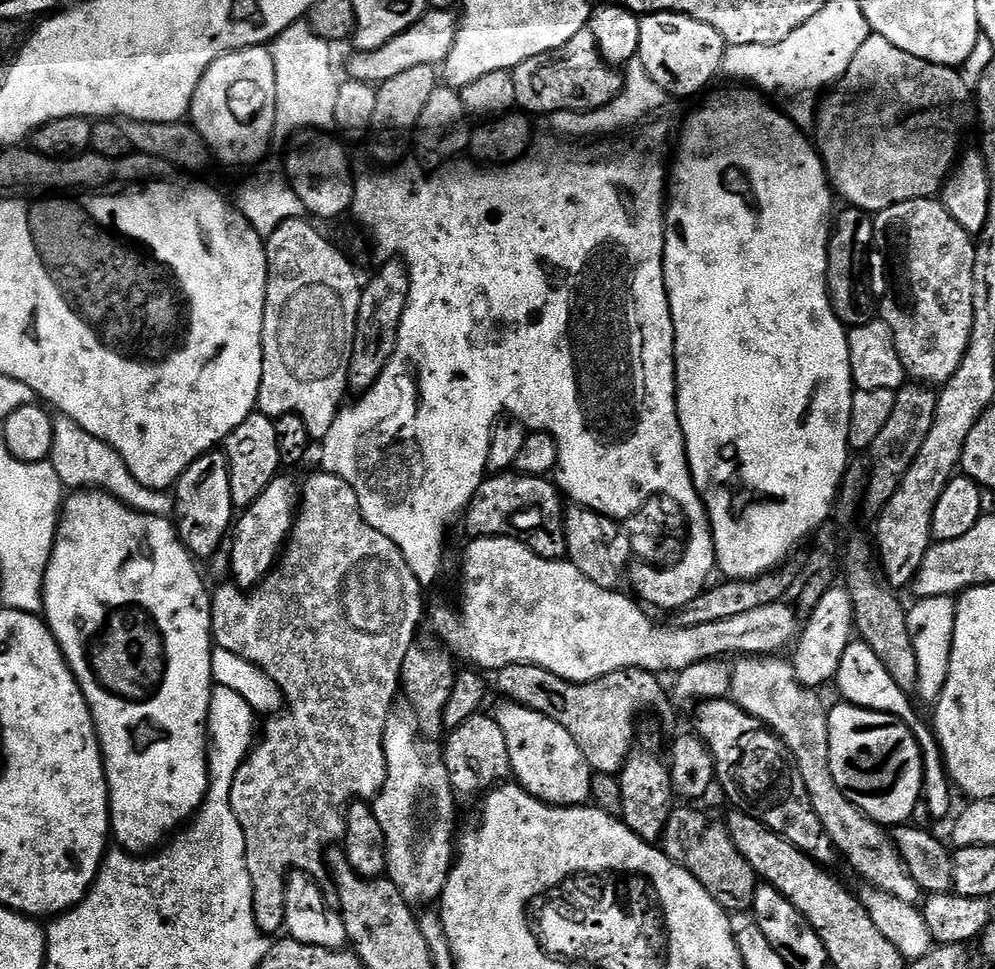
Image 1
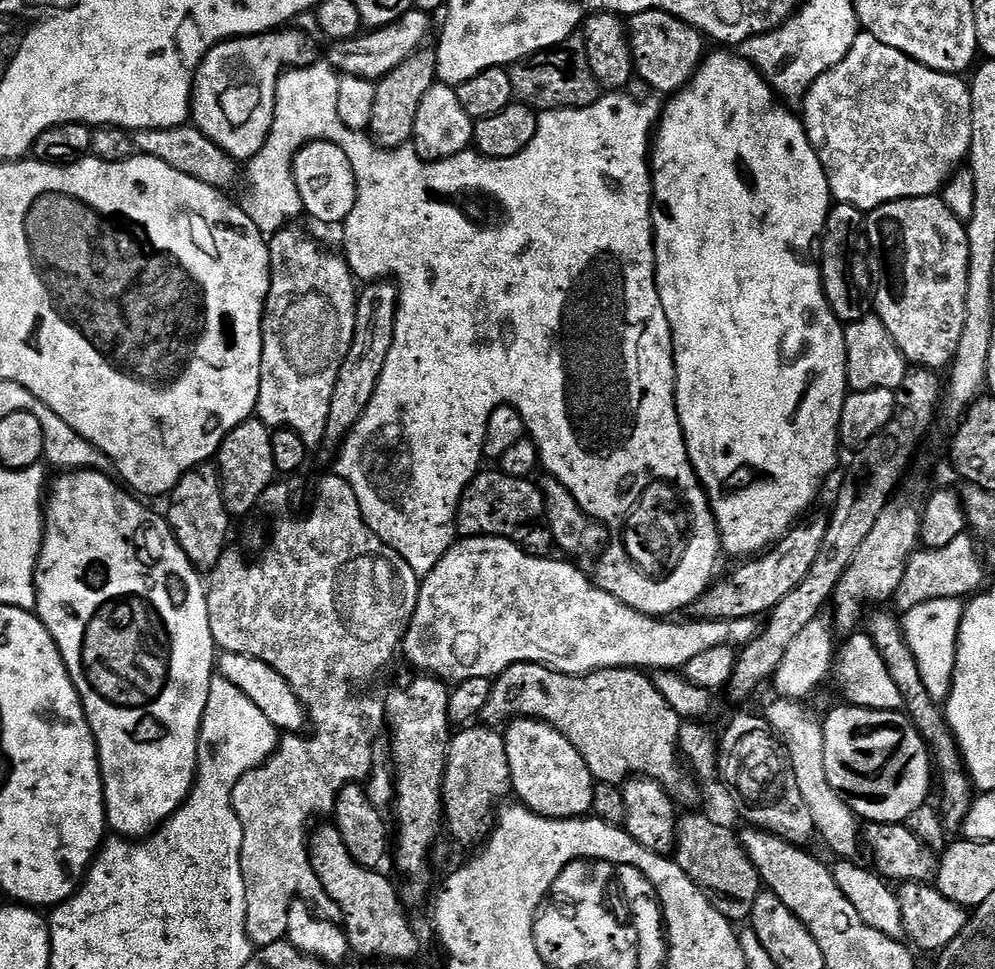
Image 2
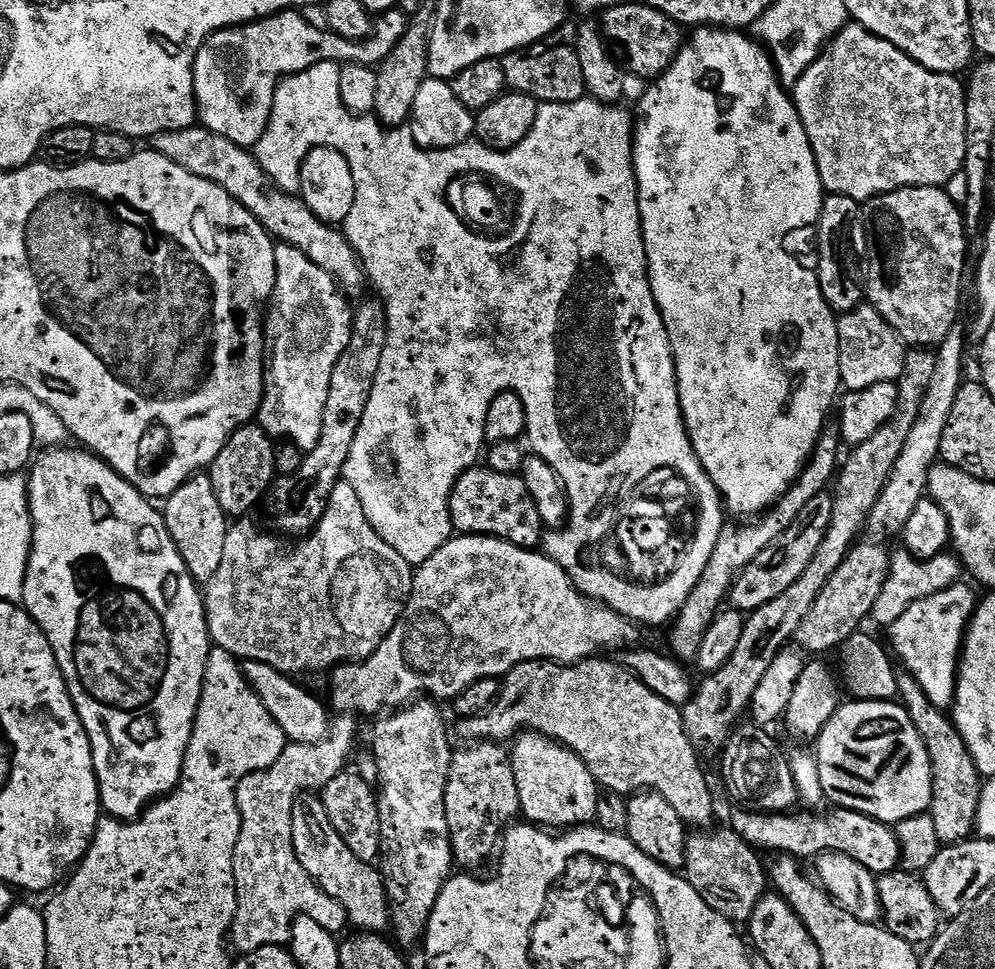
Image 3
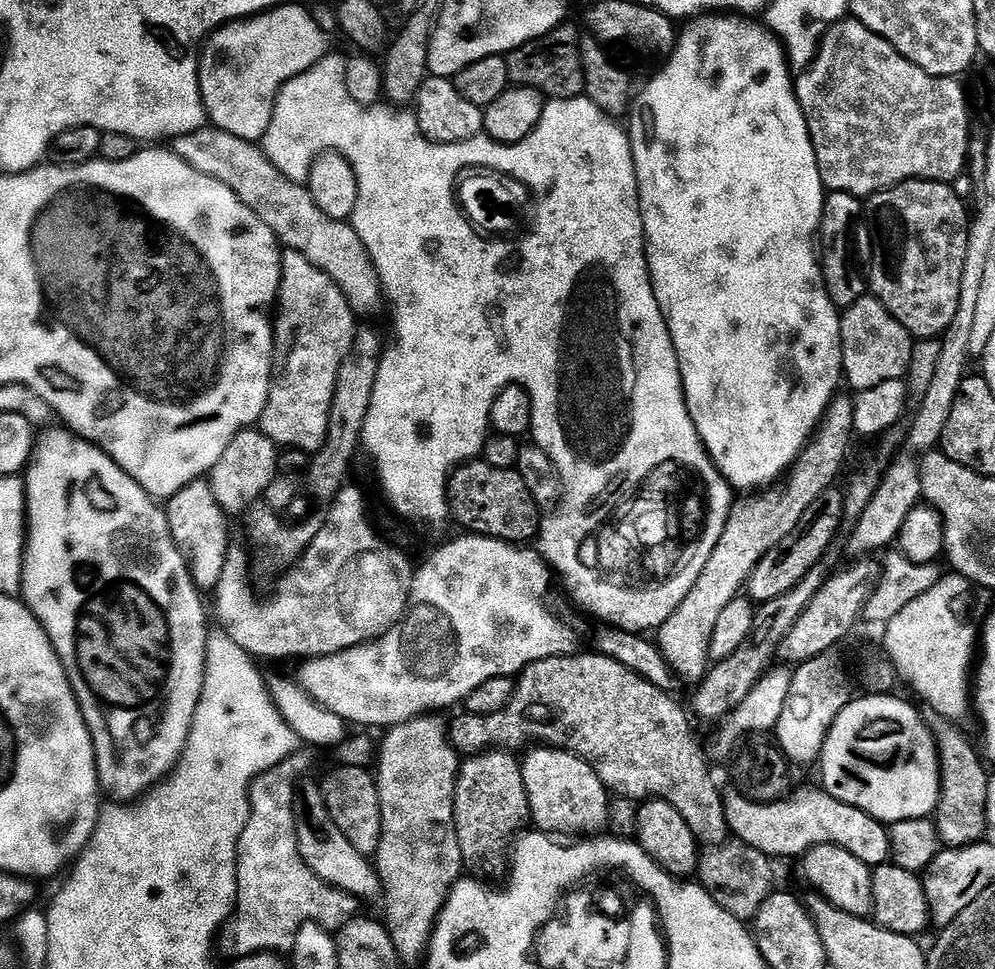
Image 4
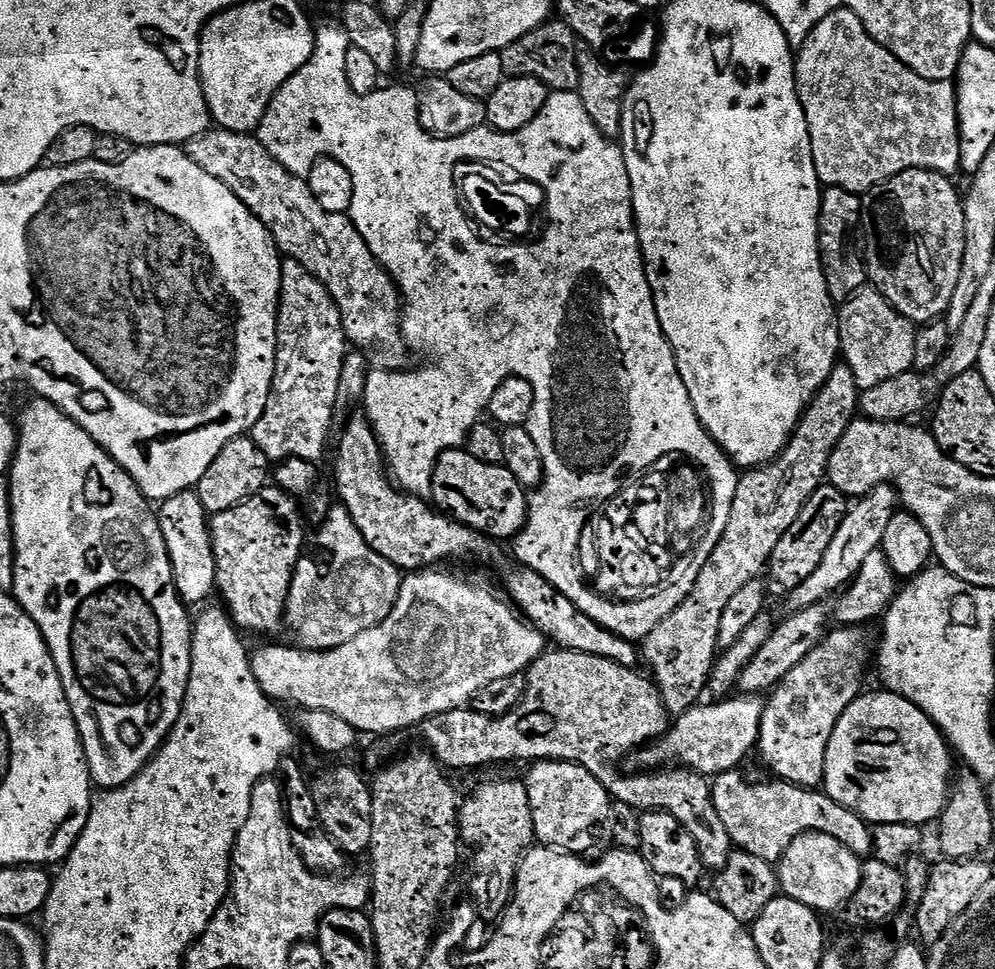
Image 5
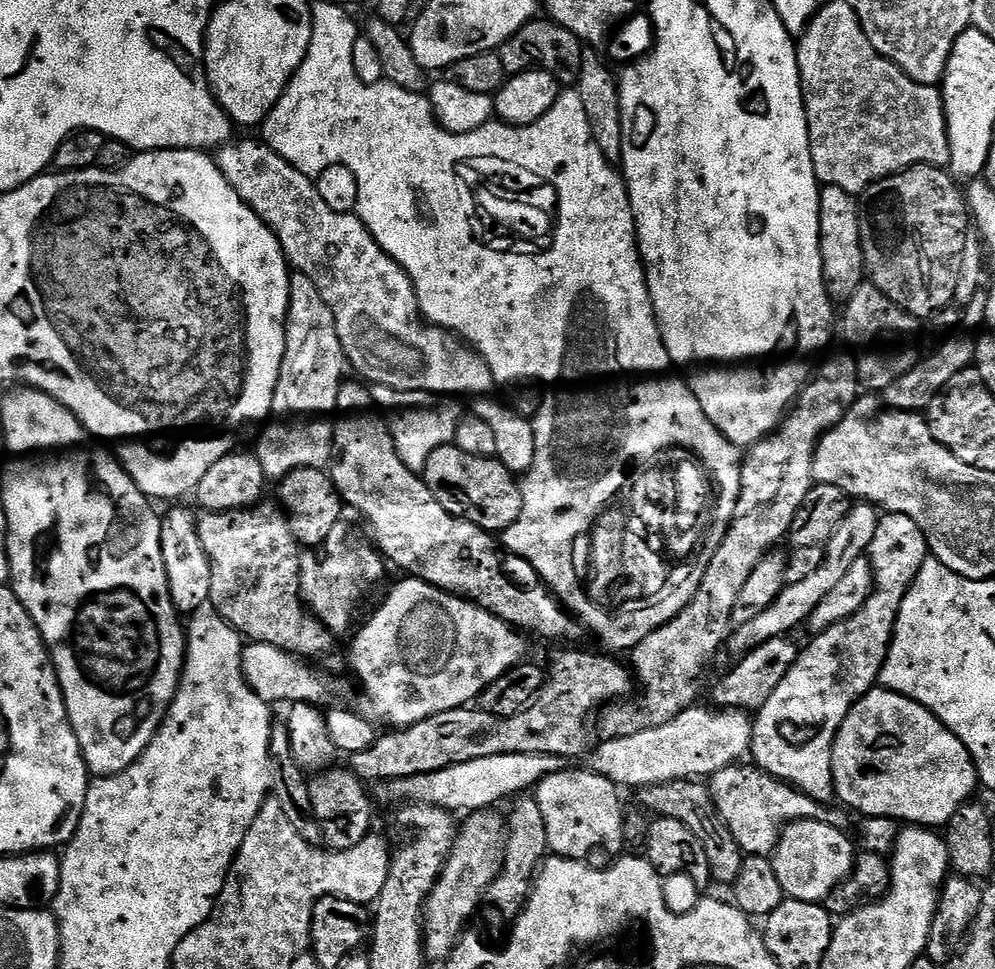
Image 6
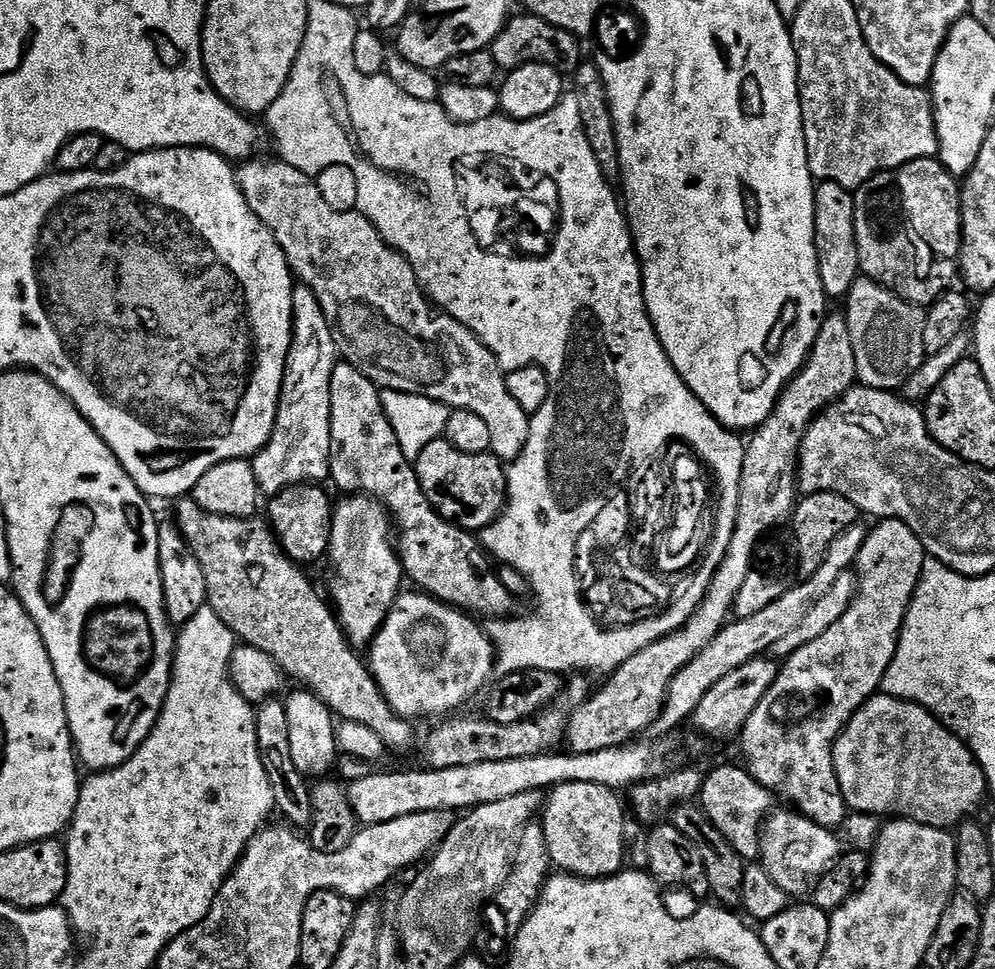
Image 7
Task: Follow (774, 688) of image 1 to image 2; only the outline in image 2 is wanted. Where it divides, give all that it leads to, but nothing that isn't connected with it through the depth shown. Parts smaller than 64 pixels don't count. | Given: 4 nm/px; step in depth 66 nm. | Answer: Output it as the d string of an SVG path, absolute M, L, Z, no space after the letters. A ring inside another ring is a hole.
M773 699L773 704L766 711L766 719L773 733L781 744L788 749L788 760L794 770L794 778L798 778L798 790L802 790L802 798L806 802L806 810L810 810L810 818L814 818L819 839L828 843L828 848L836 858L852 858L862 848L862 824L852 807L844 801L830 786L830 778L826 778L826 742L824 741L824 725L821 717L815 716L807 707L807 703L798 700Z

